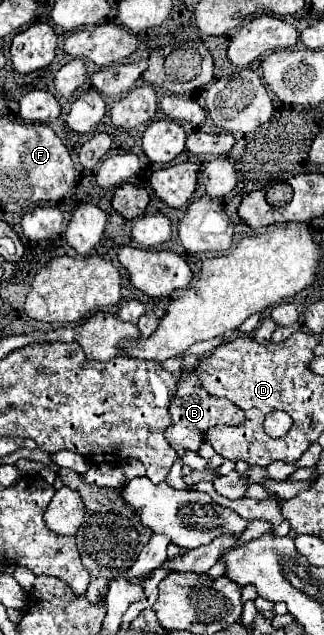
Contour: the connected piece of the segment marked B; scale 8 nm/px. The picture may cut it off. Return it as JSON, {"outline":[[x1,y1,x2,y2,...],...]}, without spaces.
{"outline":[[196,368,180,374,180,378,176,380,176,396,170,402,172,424,166,430,166,438,172,444,172,448,178,452,178,456,182,456,184,450,200,450,208,430,218,424,232,424,232,426,244,424,244,412,238,410,234,404,230,404,234,410,228,410,228,404,230,402,226,402,224,398,214,398,208,392,204,392,202,384,198,382]]}

